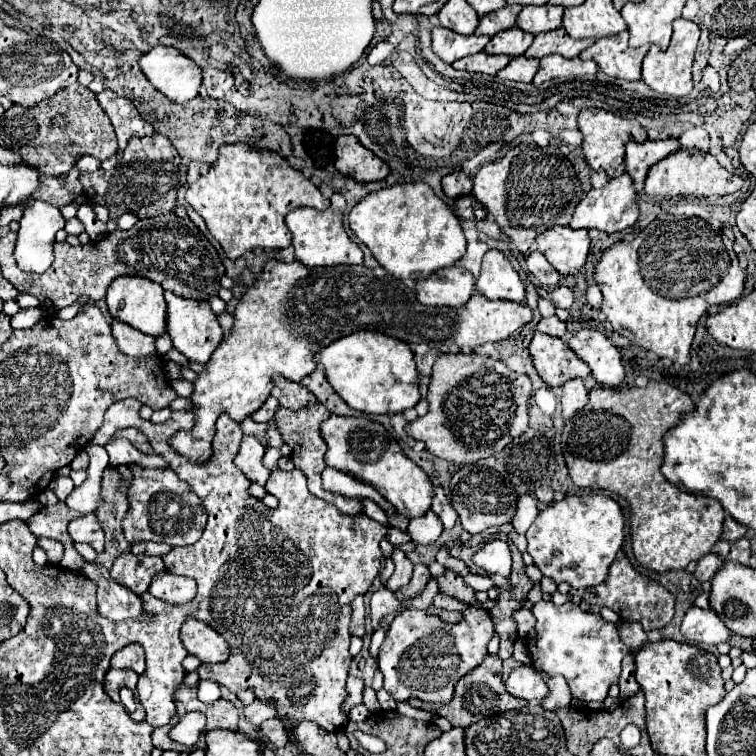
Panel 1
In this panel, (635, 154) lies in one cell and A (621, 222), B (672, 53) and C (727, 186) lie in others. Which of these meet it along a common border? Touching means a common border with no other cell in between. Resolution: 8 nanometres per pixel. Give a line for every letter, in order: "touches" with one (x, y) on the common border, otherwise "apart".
A: touches (630, 176)
B: apart
C: touches (657, 163)

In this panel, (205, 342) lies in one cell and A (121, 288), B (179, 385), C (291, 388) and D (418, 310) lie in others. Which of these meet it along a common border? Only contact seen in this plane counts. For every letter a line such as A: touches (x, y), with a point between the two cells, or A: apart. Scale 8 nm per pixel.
A: touches (166, 311)
B: apart
C: apart
D: touches (213, 351)

